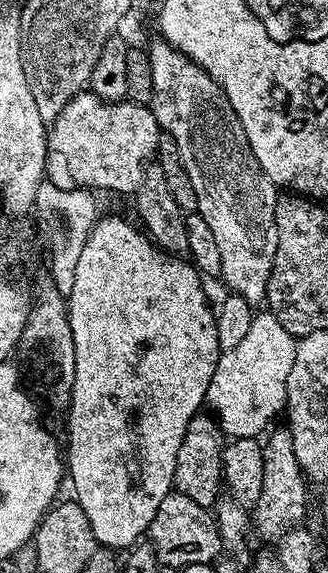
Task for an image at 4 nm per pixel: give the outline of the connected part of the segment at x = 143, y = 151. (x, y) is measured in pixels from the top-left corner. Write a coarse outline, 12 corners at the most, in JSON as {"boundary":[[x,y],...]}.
{"boundary":[[89,90],[49,121],[45,179],[138,191],[158,150],[147,105]]}

